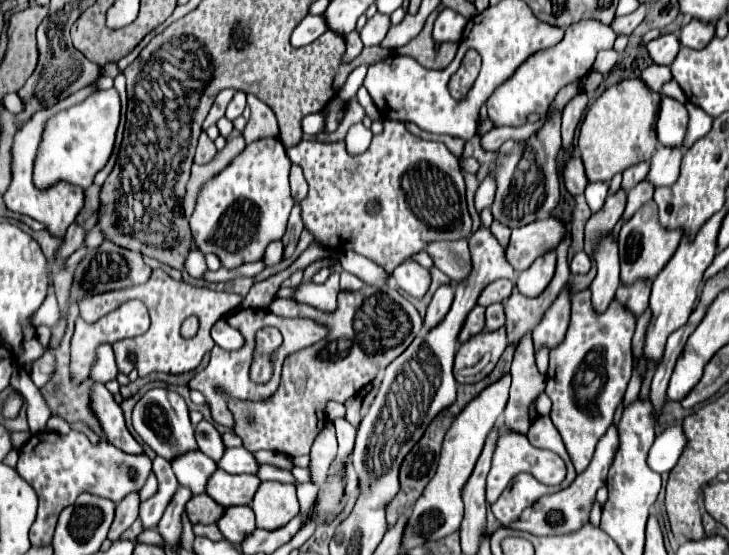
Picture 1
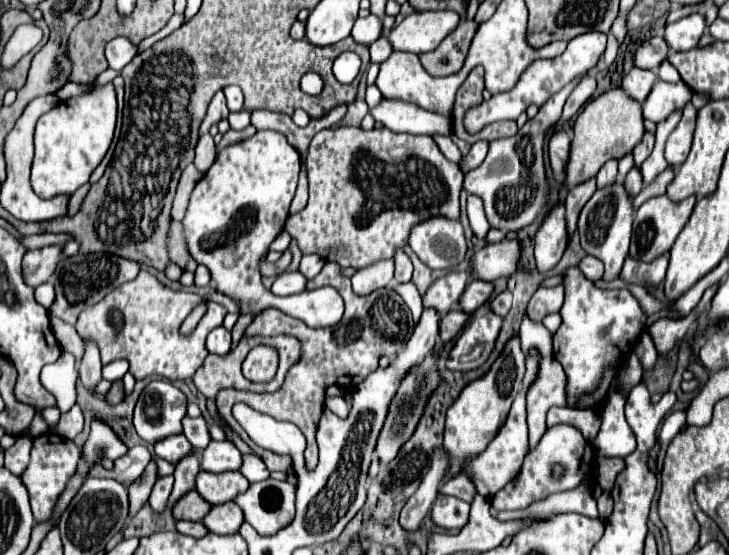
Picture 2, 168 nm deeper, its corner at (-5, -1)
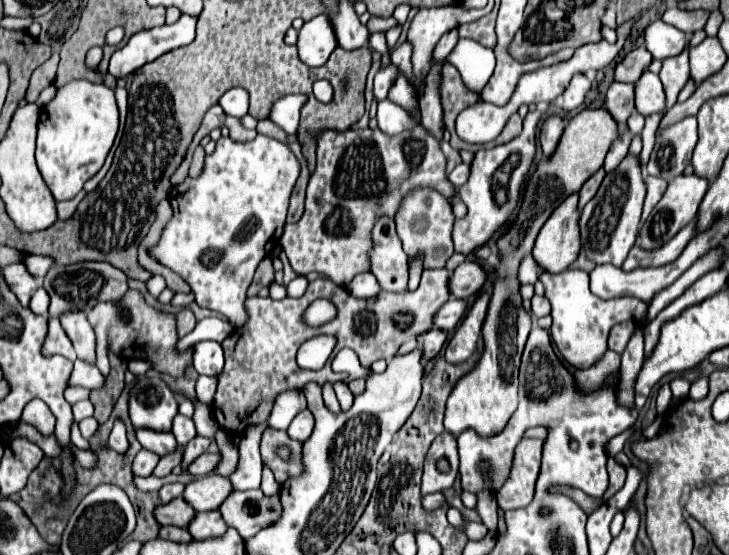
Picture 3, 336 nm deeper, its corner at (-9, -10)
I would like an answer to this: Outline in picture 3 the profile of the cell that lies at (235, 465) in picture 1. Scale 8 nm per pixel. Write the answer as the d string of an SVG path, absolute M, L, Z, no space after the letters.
M204 452L200 458L196 458L196 462L192 462L192 468L188 470L192 476L208 476L216 470L216 466L220 464L222 456L220 454L210 454Z

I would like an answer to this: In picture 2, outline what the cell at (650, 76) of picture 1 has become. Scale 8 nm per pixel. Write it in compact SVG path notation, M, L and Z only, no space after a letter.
M632 69L620 83L620 89L624 89L634 101L642 103L646 95L650 93L652 85L656 83L658 75L654 71L644 71L644 69Z

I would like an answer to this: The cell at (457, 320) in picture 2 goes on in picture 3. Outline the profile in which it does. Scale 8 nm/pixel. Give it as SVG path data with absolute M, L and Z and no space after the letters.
M432 328L432 330L424 336L424 356L426 356L426 358L434 358L434 356L440 352L440 348L444 346L446 338L448 338L448 332L444 332L444 330L440 330L440 328Z

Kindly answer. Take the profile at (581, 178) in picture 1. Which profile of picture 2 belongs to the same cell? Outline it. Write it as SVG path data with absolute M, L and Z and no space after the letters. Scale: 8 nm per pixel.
M554 131L550 141L548 141L548 157L550 157L550 167L554 171L556 179L564 177L564 165L568 161L570 153L570 137L566 131Z

